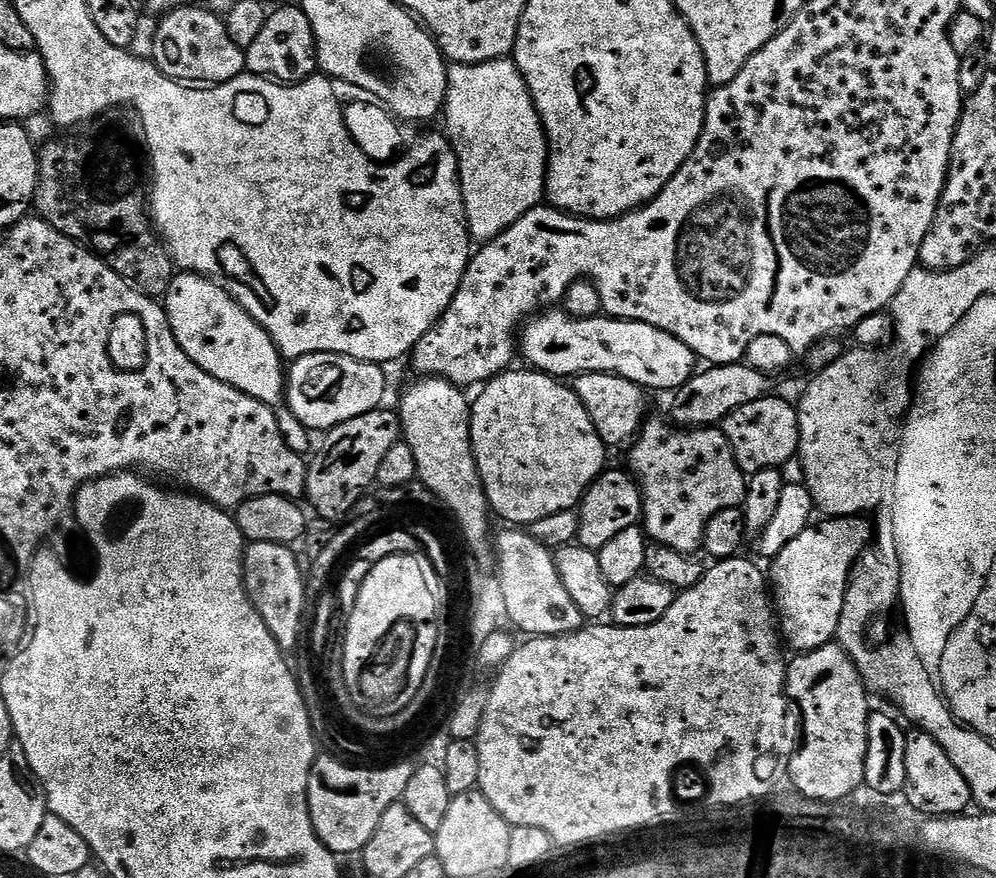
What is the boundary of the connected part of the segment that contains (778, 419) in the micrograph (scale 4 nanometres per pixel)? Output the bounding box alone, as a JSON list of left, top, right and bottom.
[722,394,800,474]

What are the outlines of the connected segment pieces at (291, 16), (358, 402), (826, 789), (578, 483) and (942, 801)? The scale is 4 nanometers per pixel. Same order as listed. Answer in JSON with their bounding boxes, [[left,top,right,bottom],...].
[[244,6,318,84],[286,352,388,430],[786,642,870,802],[471,371,606,526],[905,730,974,818]]

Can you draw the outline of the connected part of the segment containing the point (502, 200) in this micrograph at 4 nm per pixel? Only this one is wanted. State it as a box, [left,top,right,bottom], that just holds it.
[443,58,548,241]

